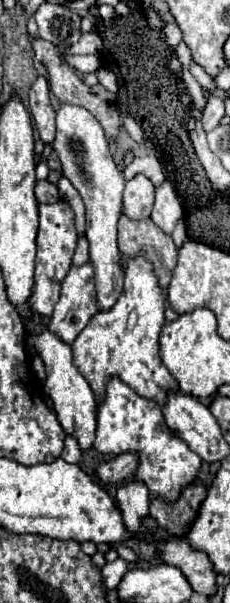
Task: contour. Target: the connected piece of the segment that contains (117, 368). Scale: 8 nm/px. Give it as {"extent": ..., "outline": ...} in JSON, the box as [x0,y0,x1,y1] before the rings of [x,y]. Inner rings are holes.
{"extent":[71,254,177,404],"outline":[[[143,254],[129,258],[125,266],[125,288],[117,304],[109,312],[95,314],[71,346],[73,364],[91,384],[97,402],[105,398],[105,384],[111,376],[119,376],[139,396],[159,404],[165,402],[165,390],[177,390],[177,382],[171,378],[159,356],[159,334],[165,324],[163,312],[165,290],[159,286],[153,264],[149,264]]]}

